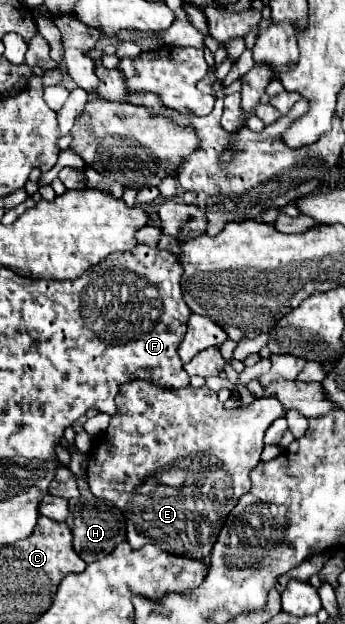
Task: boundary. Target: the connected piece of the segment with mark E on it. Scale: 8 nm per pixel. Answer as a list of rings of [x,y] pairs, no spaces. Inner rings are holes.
[[[149,382],[123,384],[115,404],[117,414],[111,418],[105,436],[95,444],[87,462],[87,482],[93,496],[125,506],[121,506],[121,510],[127,520],[127,542],[135,550],[145,544],[155,544],[165,552],[203,560],[211,552],[237,500],[249,492],[249,472],[261,462],[263,434],[273,420],[285,416],[283,406],[275,396],[269,396],[255,400],[249,408],[227,410],[219,402],[217,392],[207,386],[185,386],[173,390]],[[139,492],[147,494],[149,502],[135,504],[133,500]]]

